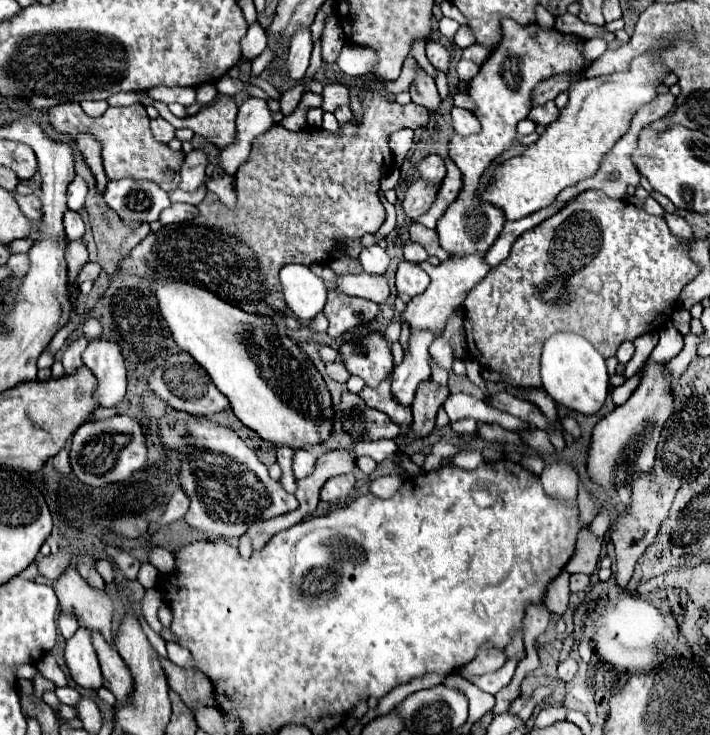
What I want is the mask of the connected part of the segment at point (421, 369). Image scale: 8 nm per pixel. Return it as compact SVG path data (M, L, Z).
M413 332L409 338L409 354L403 358L399 366L393 370L393 380L391 380L391 396L403 404L411 406L415 388L419 382L431 374L429 370L429 344L435 340L431 332Z

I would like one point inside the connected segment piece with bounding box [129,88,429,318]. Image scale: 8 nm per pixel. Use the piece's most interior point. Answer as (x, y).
(299, 192)

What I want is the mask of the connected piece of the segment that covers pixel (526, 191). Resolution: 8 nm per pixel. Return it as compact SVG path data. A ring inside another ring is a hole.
M645 54L633 60L627 72L571 82L569 104L561 110L559 120L549 124L547 132L537 142L529 144L521 156L513 156L497 166L481 200L503 210L507 220L519 220L551 206L561 190L597 172L601 158L629 130L637 108L657 96L655 88L661 84L665 72L667 68L657 58Z

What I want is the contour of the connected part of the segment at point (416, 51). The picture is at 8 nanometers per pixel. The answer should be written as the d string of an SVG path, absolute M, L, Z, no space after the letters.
M421 39L421 40L416 40L410 50L410 55L415 58L417 63L433 78L436 76L436 69L434 66L429 62L426 56L425 52L425 45L426 41Z

